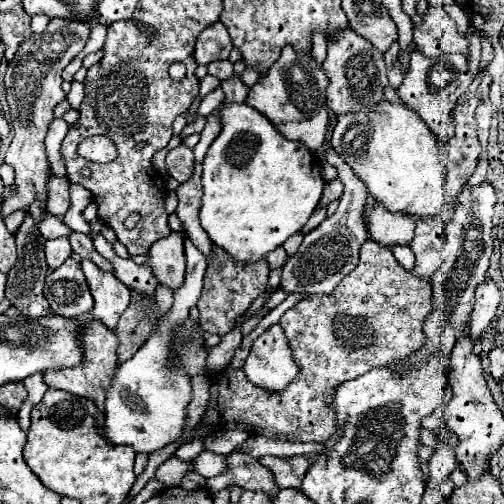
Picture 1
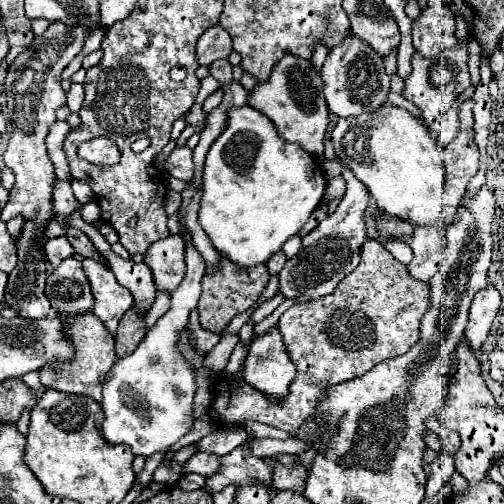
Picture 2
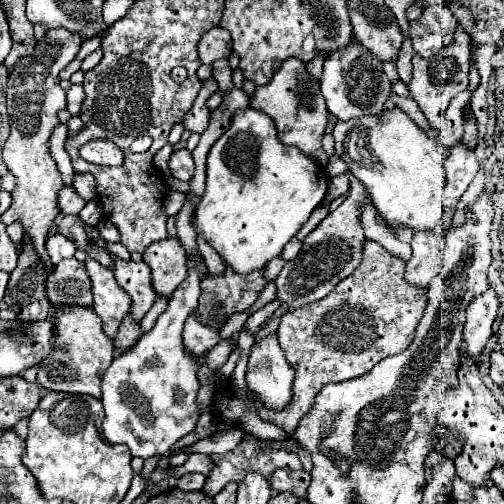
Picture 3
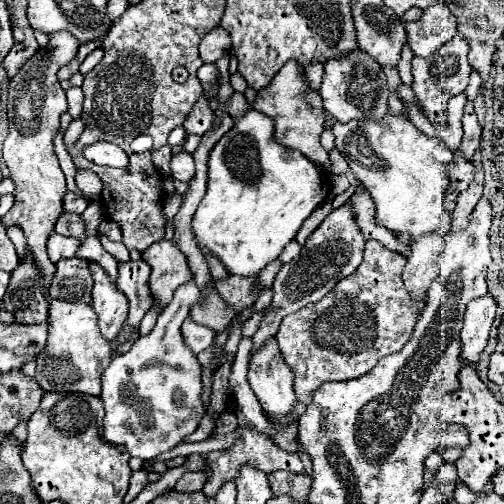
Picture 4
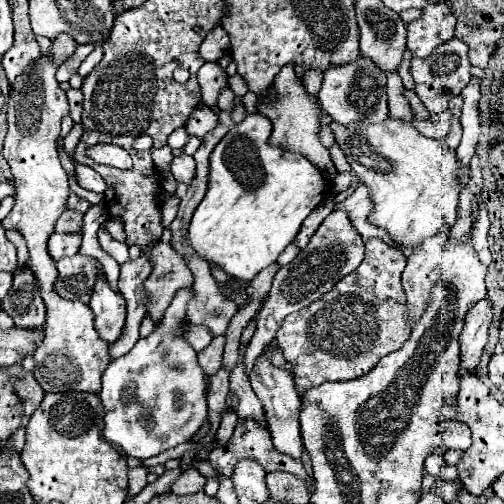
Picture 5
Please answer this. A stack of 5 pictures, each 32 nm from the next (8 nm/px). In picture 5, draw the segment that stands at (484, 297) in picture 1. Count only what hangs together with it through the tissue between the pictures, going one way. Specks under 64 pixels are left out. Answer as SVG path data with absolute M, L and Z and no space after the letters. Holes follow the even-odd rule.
M486 298L476 302L468 310L466 324L460 334L460 368L466 372L474 372L480 362L480 354L486 346L490 318L492 318L492 304Z

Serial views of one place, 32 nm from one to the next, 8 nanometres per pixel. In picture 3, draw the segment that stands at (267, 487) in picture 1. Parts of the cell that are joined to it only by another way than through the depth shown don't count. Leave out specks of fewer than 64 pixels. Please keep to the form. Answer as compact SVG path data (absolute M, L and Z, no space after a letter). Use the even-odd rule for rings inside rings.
M244 432L242 442L238 442L238 446L236 446L232 452L222 454L222 456L218 458L218 462L216 462L216 454L210 454L210 458L212 458L212 462L214 462L214 468L212 468L212 472L208 474L206 484L204 484L202 490L208 496L216 496L228 482L240 482L240 476L244 476L244 472L246 472L248 468L252 468L252 472L260 472L260 474L266 476L266 478L271 476L276 468L300 468L302 464L300 464L300 460L294 458L294 456L298 456L298 454L292 454L292 452L286 452L286 450L274 450L274 448L270 450L266 440L256 438L254 434Z

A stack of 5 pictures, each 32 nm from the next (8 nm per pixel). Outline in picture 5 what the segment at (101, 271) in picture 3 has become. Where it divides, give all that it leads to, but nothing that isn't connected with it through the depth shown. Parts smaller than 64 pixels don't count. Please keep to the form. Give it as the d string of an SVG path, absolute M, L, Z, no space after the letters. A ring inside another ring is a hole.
M98 280L88 306L94 312L94 326L100 338L112 344L120 336L126 320L126 300L112 292L106 280Z

